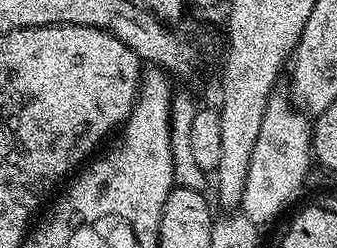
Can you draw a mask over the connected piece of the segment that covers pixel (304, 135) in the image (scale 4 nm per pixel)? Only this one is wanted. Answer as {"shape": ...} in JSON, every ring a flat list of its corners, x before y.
{"shape":[[275,92,270,95,268,100,268,108,264,108,264,121,260,124,260,136,256,136,256,149,252,152,252,164,248,167,248,184,244,184,244,192,242,193,242,204,240,207,241,213,248,216,248,220,252,220,258,227,265,227,265,222,270,222,298,193,302,190,302,185,306,182,306,173,309,172,310,166,312,167,312,122,308,117,305,118,303,111,295,106,289,97,286,98,281,92]]}

